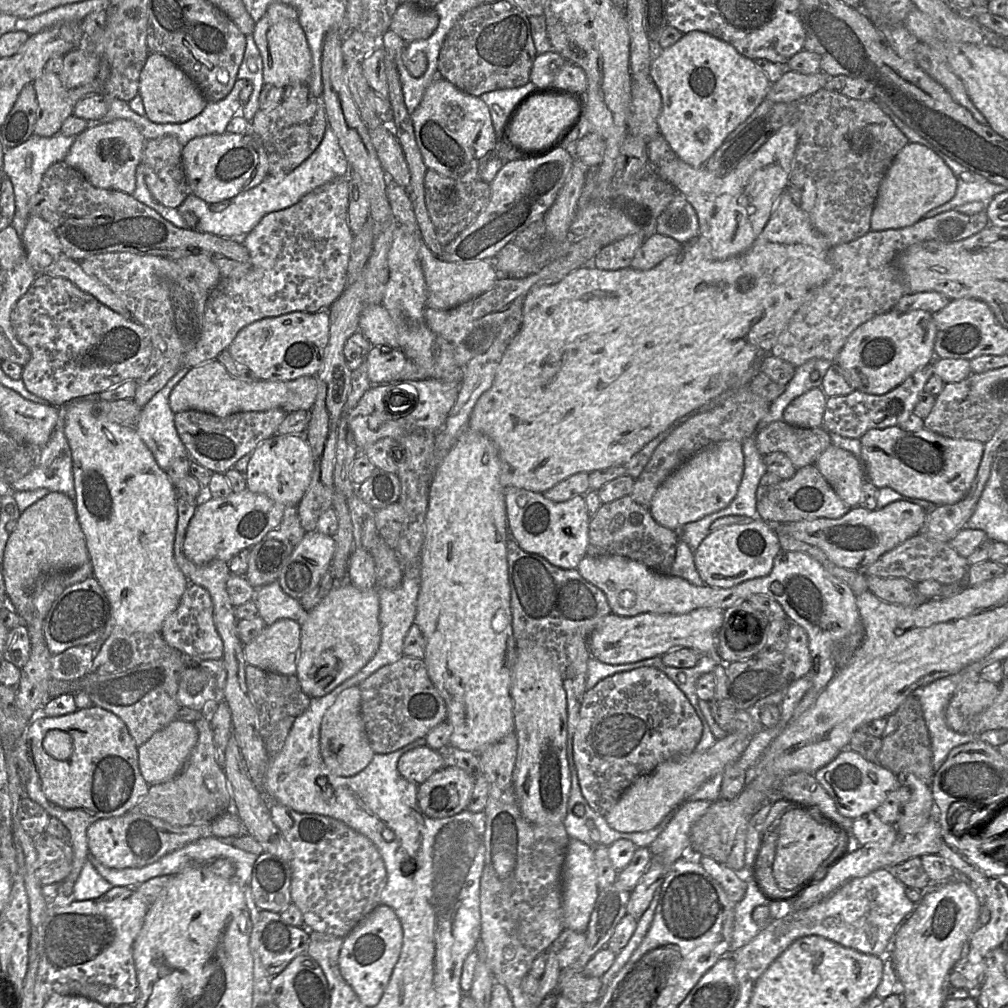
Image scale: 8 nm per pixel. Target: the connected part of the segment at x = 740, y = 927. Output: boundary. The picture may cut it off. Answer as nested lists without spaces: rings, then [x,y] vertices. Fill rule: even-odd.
[[[748,874],[743,875],[747,881],[747,890],[741,901],[735,907],[735,928],[732,939],[731,953],[748,944],[763,929],[770,925],[776,918],[780,917],[785,906],[769,902],[758,891]],[[758,906],[766,906],[769,909],[768,919],[757,925],[752,917],[754,909]]]

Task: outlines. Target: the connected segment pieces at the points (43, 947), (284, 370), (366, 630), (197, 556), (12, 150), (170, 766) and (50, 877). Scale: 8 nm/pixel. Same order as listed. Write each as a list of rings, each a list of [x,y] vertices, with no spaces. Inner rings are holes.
[[[112,887],[99,898],[84,901],[74,900],[68,906],[64,907],[48,906],[44,915],[44,920],[40,926],[38,945],[38,953],[40,956],[38,974],[41,982],[41,992],[44,993],[47,998],[53,994],[83,996],[90,1000],[96,1001],[103,1006],[109,1006],[111,1004],[134,1005],[138,998],[138,982],[133,958],[133,945],[142,928],[148,908],[149,906],[138,897],[134,888],[127,887]]]
[[[327,310],[293,311],[265,317],[242,328],[227,350],[237,363],[246,366],[259,380],[287,381],[311,376],[321,366],[329,339],[329,325]]]
[[[351,583],[336,584],[301,624],[296,676],[310,698],[327,695],[360,671],[375,655],[380,643],[377,588],[362,590]]]
[[[245,488],[224,498],[212,498],[197,504],[187,527],[183,553],[191,562],[201,565],[212,560],[229,560],[243,549],[250,549],[281,522],[287,507],[262,494]]]
[[[56,133],[51,137],[32,134],[24,143],[5,149],[2,173],[9,178],[14,189],[15,215],[27,219],[30,215],[31,198],[37,193],[45,171],[55,162],[63,161],[76,136]]]
[[[175,720],[154,733],[138,747],[138,765],[141,775],[149,784],[160,784],[176,777],[185,767],[191,751],[198,740],[198,731],[194,723]]]
[[[43,832],[34,838],[37,854],[35,875],[41,885],[60,884],[70,873],[73,849],[70,843]]]

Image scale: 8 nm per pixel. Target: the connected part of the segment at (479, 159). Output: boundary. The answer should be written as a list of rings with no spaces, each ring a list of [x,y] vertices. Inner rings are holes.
[[[438,75],[426,88],[411,119],[427,169],[464,183],[480,179],[480,166],[495,151],[498,143],[490,111],[480,97],[461,91]]]

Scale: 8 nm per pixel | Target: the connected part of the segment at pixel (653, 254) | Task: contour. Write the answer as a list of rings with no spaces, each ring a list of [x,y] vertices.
[[[656,232],[648,236],[636,250],[630,267],[636,270],[649,270],[681,247],[680,242]]]

